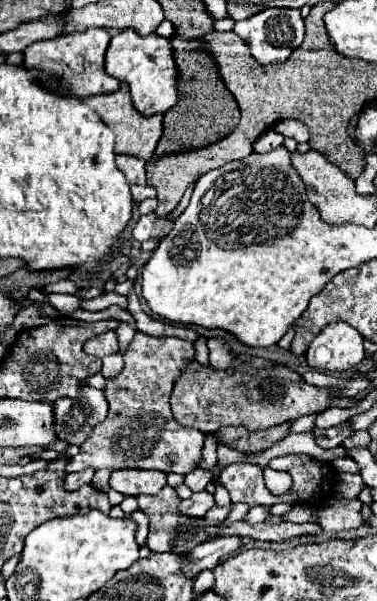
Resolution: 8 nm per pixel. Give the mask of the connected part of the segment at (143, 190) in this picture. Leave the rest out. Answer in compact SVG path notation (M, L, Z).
M131 185L131 195L133 195L133 203L141 203L147 197L155 197L155 189L151 189L149 185Z

